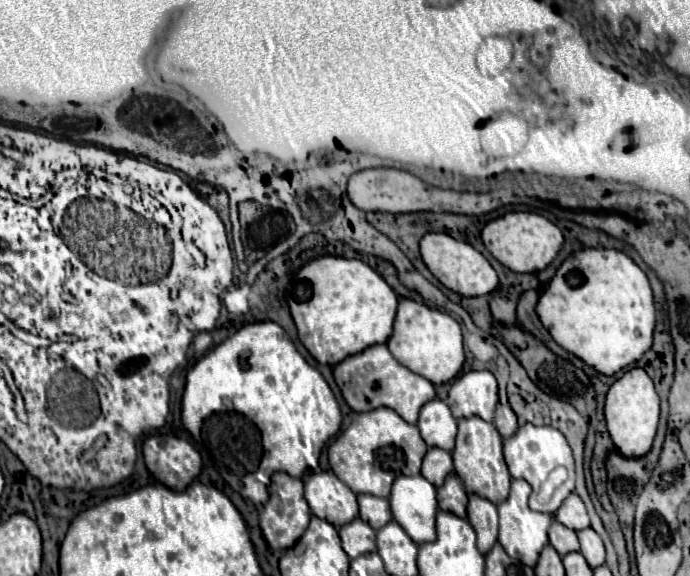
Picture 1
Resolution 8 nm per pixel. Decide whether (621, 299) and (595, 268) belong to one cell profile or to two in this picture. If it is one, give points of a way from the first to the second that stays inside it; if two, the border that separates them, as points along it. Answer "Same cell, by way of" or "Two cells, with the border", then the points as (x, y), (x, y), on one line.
Same cell, by way of (614, 284)

